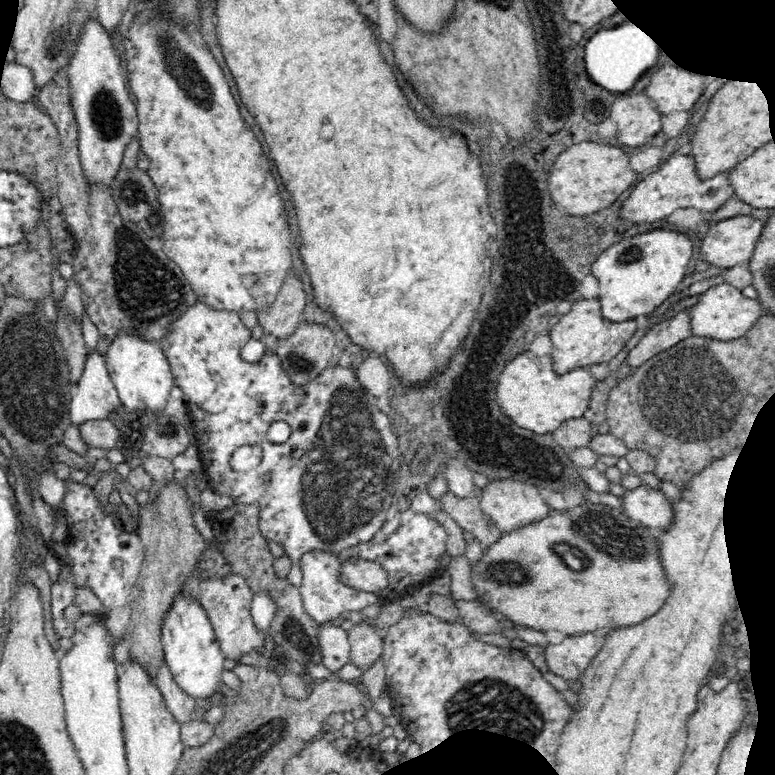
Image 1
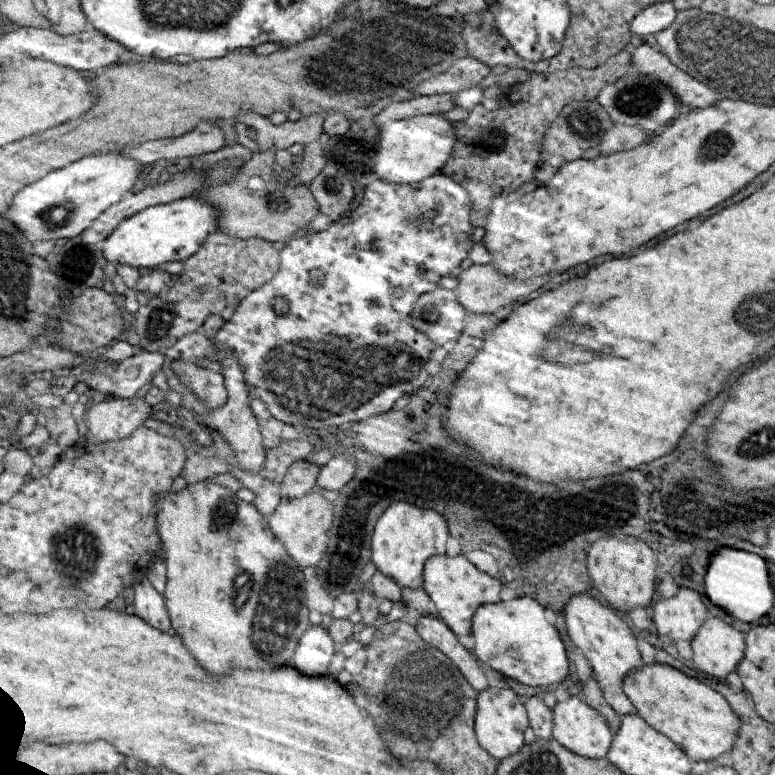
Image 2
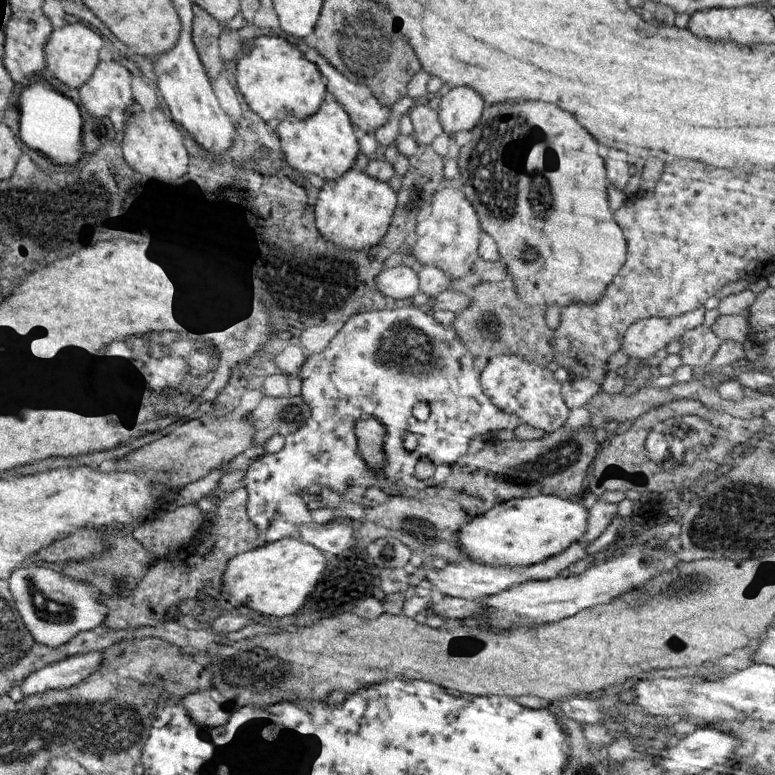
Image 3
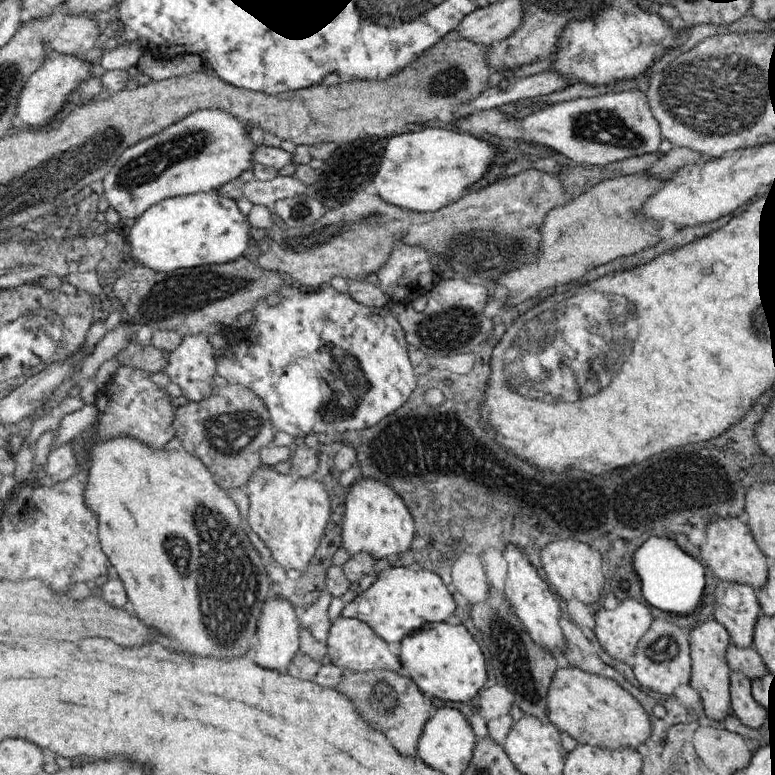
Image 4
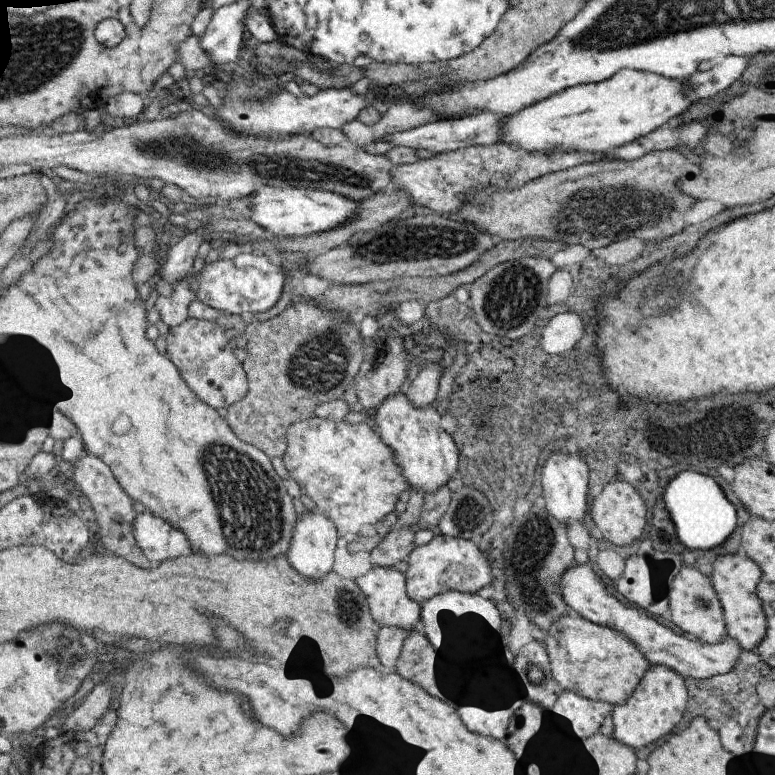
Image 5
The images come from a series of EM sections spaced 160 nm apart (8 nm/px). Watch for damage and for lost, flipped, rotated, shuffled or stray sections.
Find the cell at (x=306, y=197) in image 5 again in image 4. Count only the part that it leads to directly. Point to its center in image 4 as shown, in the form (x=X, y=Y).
(x=201, y=230)

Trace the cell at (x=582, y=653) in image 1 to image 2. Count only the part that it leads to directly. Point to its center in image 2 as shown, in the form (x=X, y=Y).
(x=149, y=602)

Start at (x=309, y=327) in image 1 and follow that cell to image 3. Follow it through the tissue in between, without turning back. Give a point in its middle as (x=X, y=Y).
(x=279, y=416)

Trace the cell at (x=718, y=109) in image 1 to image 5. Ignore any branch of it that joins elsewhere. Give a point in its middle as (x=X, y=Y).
(x=586, y=659)

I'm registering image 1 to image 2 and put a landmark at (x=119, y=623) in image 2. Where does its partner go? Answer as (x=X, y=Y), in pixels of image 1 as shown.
(x=568, y=684)

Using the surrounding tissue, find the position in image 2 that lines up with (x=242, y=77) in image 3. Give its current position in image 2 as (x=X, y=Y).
(x=541, y=634)

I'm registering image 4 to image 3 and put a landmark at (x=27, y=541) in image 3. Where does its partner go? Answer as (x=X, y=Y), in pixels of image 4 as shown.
(x=656, y=179)

